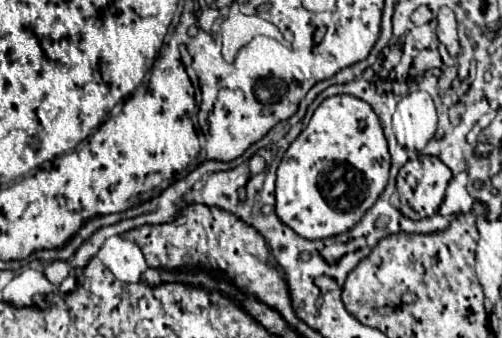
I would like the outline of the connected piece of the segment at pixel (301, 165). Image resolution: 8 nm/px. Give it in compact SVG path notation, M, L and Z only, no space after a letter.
M355 96L325 98L277 168L275 212L307 240L337 236L375 204L389 180L389 150L373 108Z

